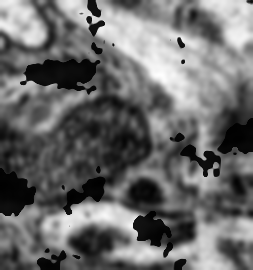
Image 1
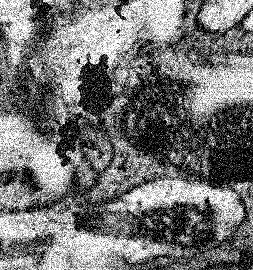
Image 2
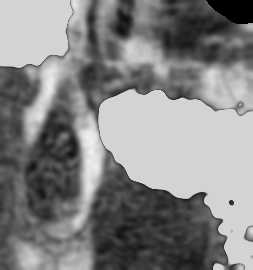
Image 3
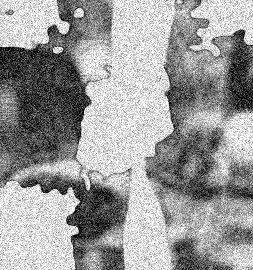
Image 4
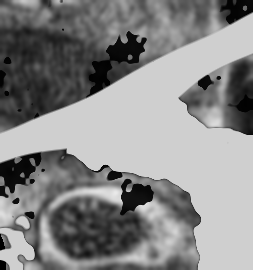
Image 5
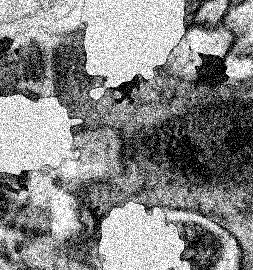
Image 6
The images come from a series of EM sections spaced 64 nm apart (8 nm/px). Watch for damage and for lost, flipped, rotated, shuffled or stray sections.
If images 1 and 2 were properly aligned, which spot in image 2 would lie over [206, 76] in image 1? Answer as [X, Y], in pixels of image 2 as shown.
[53, 67]

